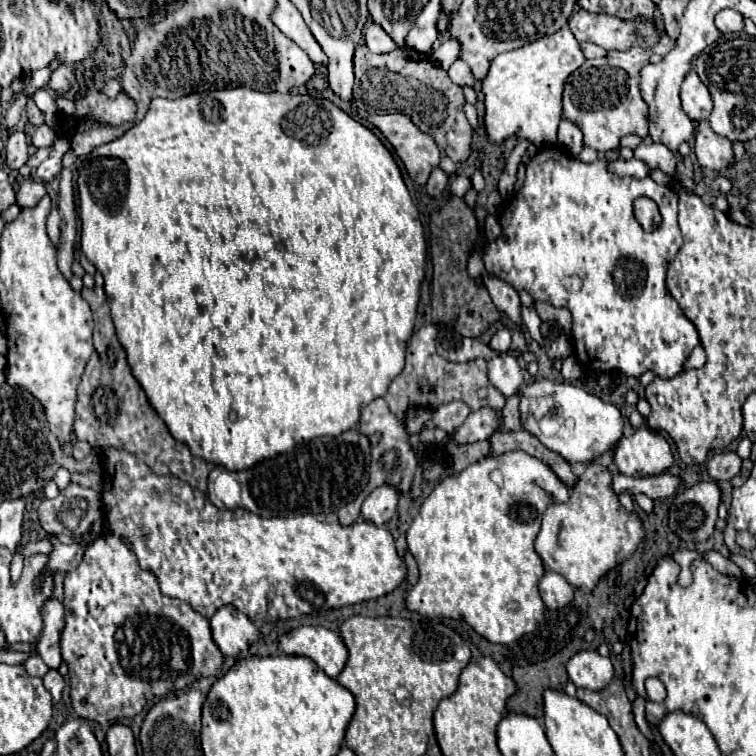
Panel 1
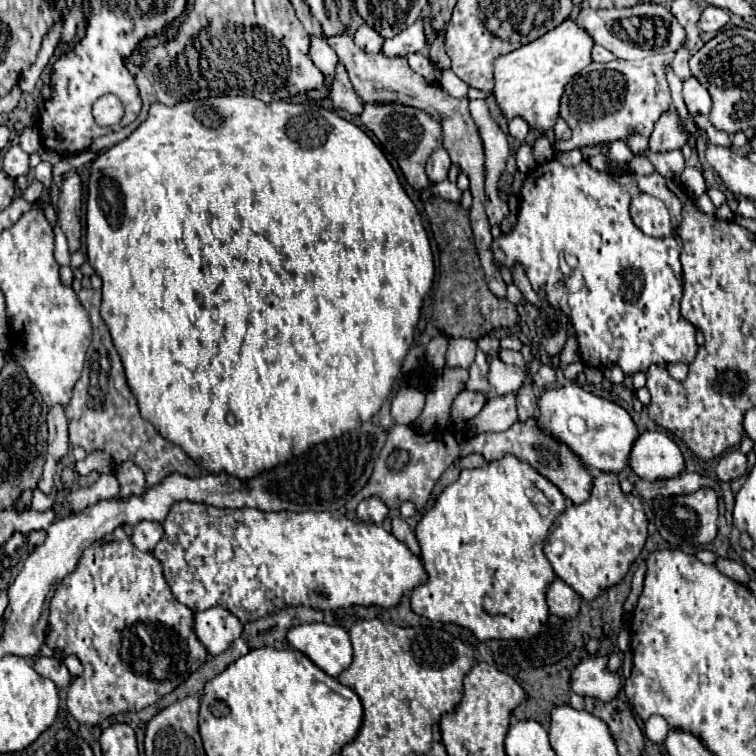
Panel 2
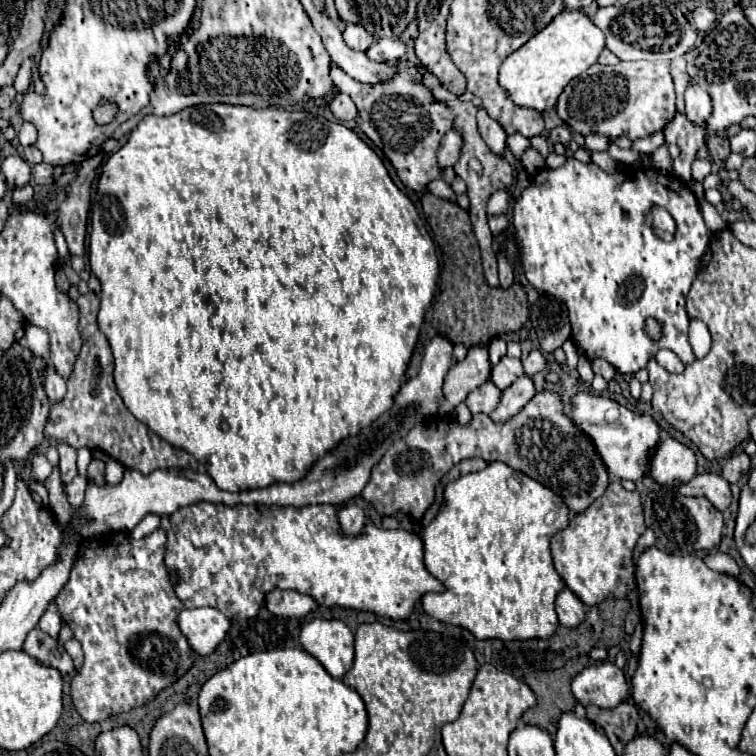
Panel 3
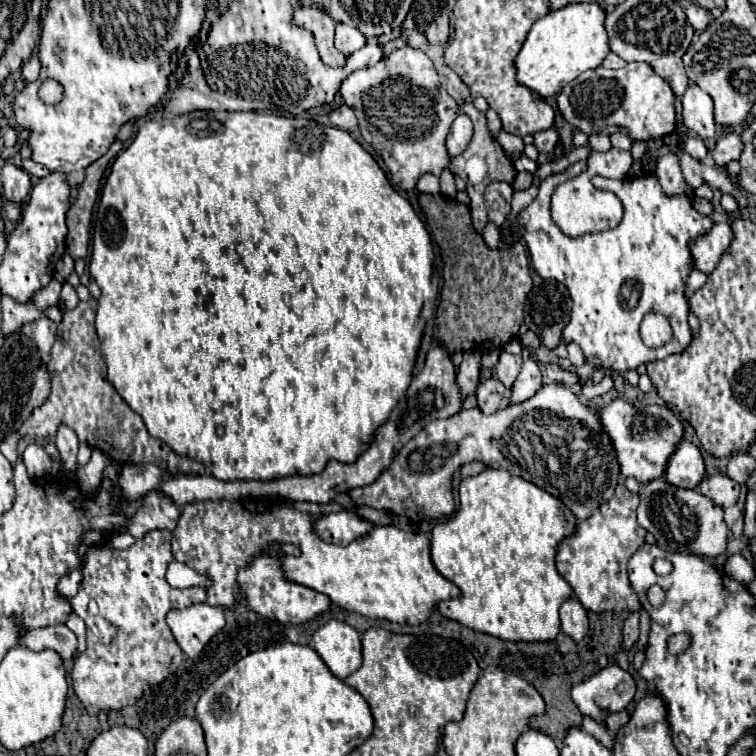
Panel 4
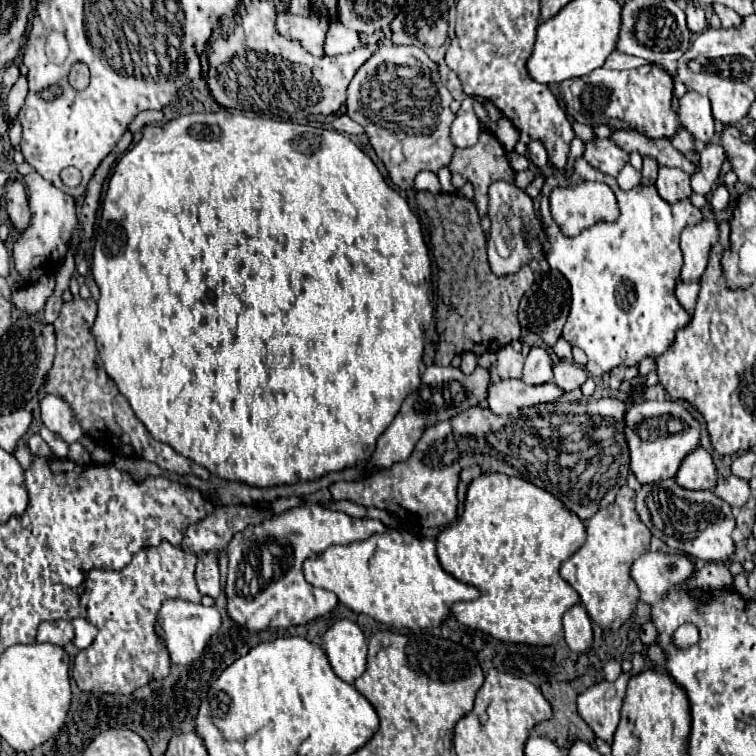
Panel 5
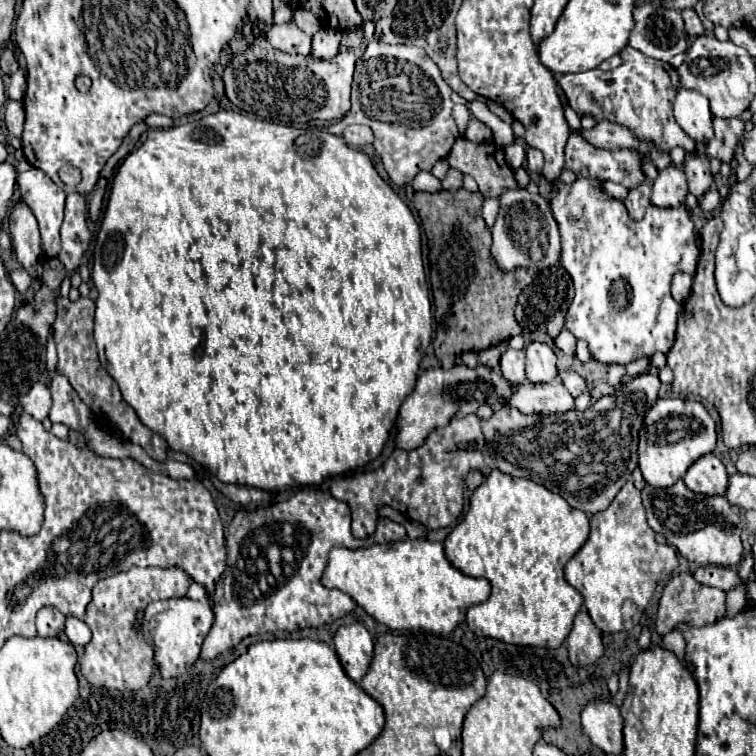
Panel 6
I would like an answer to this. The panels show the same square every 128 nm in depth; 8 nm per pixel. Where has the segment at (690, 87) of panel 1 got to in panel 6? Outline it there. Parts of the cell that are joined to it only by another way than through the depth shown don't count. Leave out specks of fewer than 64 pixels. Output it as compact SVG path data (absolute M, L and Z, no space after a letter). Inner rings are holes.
M680 88L674 102L674 118L694 142L708 142L714 136L708 98L700 92Z

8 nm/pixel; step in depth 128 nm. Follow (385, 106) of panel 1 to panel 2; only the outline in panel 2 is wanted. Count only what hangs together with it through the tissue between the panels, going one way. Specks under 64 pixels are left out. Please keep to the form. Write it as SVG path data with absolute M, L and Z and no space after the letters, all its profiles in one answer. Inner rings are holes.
M348 34L342 36L332 36L326 38L328 44L332 44L334 52L338 54L340 62L346 66L350 82L356 90L356 94L362 98L362 102L366 104L404 104L404 106L412 106L418 110L428 112L434 120L438 120L442 124L442 144L446 148L446 152L450 154L450 160L470 178L470 192L472 192L472 208L470 208L470 224L472 224L472 232L474 232L474 244L482 262L482 270L486 276L486 282L490 286L490 292L496 298L506 298L506 282L502 280L494 260L492 260L492 234L490 234L490 224L484 212L484 150L482 150L482 140L478 136L478 128L468 112L468 98L452 98L440 84L432 84L426 82L424 76L416 74L406 58L396 56L396 58L388 58L386 54L368 54L362 48L358 48L354 44L354 40Z

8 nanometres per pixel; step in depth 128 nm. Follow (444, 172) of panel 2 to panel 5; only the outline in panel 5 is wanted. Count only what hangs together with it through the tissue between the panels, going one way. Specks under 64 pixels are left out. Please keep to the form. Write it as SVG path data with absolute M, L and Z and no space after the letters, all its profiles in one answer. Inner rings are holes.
M466 98L460 110L456 112L456 120L452 122L450 138L452 138L452 144L458 148L474 146L480 134L480 122L478 122L478 116L474 114L472 104L474 104L474 98Z

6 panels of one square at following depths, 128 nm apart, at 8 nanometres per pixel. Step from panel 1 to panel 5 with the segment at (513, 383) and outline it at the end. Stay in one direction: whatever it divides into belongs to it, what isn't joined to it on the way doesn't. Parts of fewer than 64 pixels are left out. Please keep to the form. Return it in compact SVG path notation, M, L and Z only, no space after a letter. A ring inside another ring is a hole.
M504 346L496 352L496 372L502 380L510 380L510 378L520 378L522 376L522 364L524 364L524 356L516 350L512 350L512 346Z

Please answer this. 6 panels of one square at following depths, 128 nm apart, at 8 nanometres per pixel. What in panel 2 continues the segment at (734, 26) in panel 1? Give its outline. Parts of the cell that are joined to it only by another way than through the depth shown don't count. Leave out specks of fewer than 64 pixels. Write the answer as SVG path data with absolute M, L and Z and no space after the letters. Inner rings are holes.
M708 6L700 16L702 32L722 32L728 22L730 22L730 12L716 6Z

